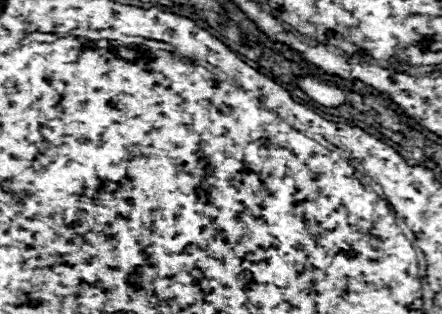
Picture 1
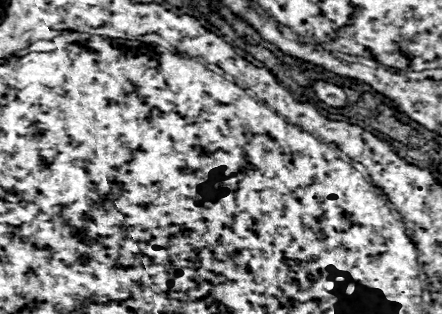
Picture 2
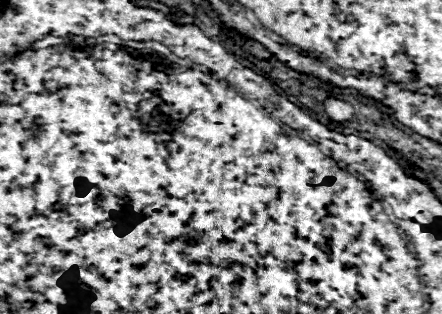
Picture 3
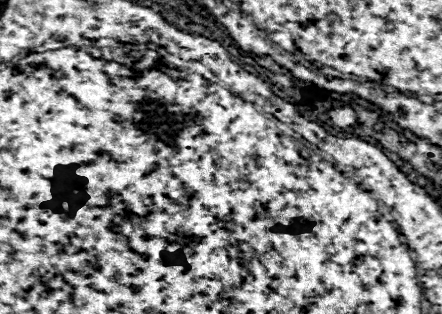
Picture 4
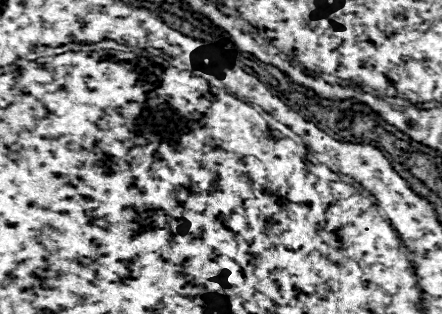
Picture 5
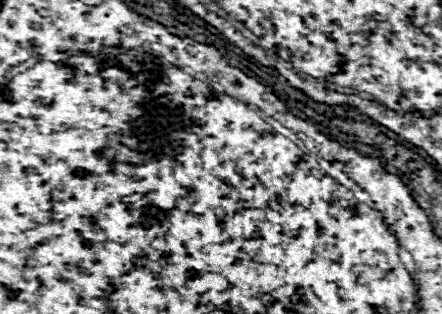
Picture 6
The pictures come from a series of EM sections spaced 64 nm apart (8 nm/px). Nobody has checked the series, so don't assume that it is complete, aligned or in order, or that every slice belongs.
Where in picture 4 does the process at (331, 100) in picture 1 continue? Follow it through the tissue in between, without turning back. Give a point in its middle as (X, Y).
(345, 117)

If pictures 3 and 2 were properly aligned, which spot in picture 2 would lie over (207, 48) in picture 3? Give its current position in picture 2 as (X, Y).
(206, 42)

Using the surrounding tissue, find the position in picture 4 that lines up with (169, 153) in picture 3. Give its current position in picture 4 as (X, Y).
(169, 153)

